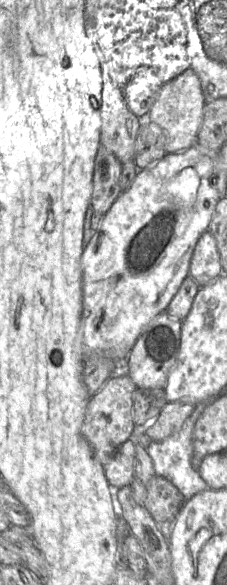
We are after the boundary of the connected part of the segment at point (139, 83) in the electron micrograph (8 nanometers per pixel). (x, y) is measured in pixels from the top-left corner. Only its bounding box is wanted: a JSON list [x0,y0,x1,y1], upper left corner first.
[122,65,162,119]

